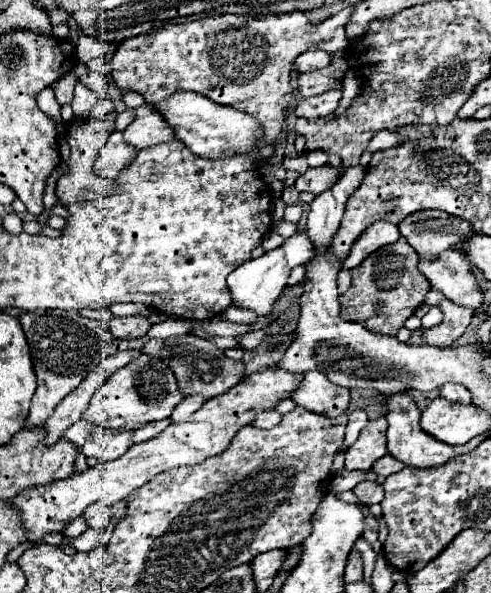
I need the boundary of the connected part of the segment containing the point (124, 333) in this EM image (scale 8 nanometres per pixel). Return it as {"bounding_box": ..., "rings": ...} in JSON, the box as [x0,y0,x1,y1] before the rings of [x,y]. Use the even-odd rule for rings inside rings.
{"bounding_box":[109,317,151,339],"rings":[[[113,317],[109,321],[109,329],[117,339],[137,339],[147,333],[151,327],[147,317]]]}

